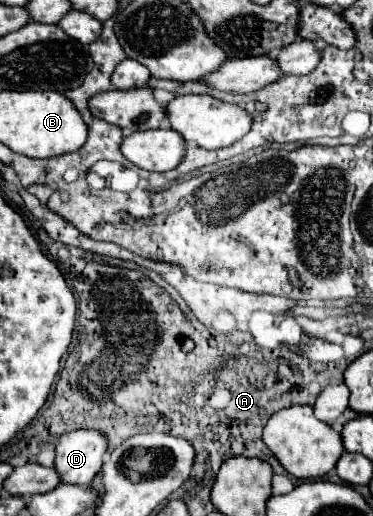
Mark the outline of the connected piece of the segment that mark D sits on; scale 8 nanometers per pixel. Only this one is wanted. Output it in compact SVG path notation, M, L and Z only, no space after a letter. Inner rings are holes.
M74 430L62 434L56 446L54 468L62 484L88 486L102 466L102 456L108 444L102 432Z

